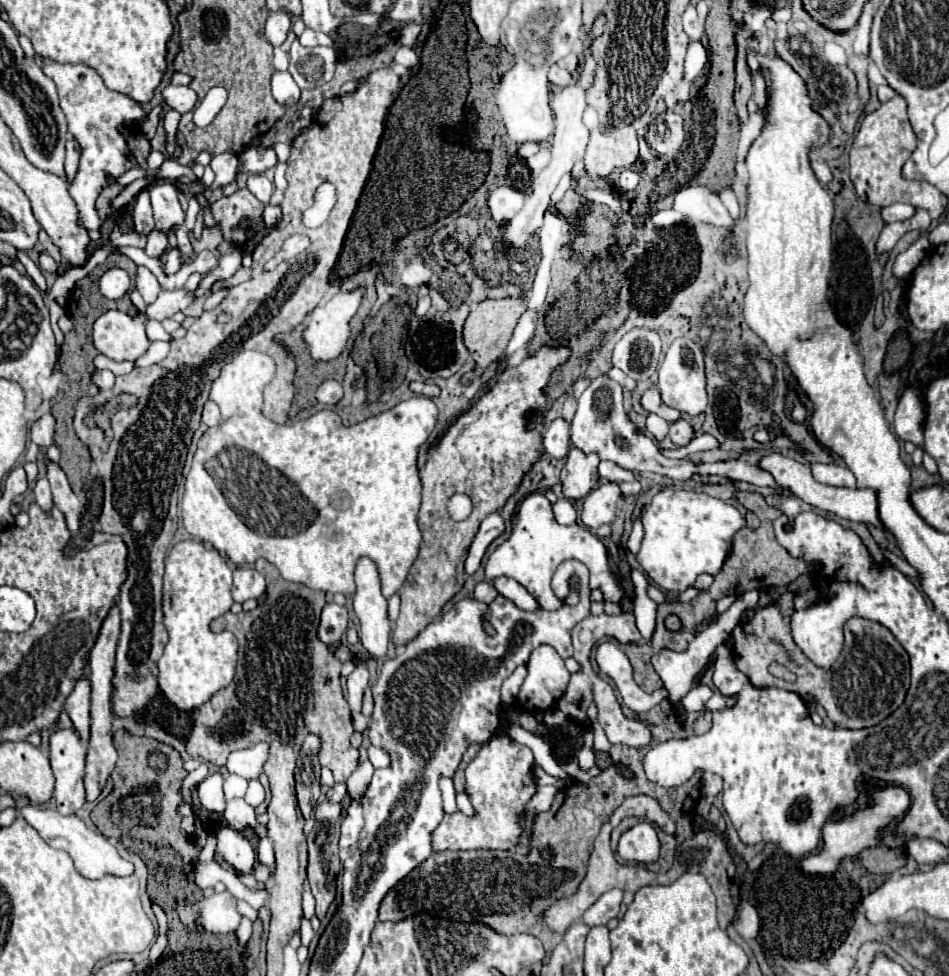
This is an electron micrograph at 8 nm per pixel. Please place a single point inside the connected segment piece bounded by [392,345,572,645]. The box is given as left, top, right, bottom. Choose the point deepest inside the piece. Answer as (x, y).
(486, 453)

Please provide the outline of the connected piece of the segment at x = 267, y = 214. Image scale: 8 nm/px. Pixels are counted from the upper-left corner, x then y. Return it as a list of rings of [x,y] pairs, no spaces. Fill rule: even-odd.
[[[266,205],[266,209],[264,209],[264,223],[266,223],[266,227],[274,227],[274,225],[278,225],[280,217],[282,217],[282,211],[280,211],[280,207]]]

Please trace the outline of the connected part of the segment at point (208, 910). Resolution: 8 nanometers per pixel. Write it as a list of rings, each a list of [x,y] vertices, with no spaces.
[[[224,891],[202,897],[196,903],[178,899],[178,917],[190,933],[206,929],[210,933],[228,935],[238,929],[242,915],[236,911],[236,899],[228,891]]]

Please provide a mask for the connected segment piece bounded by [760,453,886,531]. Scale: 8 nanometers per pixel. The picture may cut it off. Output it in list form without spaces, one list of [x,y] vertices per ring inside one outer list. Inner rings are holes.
[[[772,453],[772,455],[766,455],[760,463],[760,467],[768,473],[772,473],[772,477],[776,479],[778,485],[782,487],[788,487],[792,489],[792,493],[796,497],[800,497],[802,501],[806,501],[808,505],[812,507],[818,507],[822,511],[828,511],[828,513],[834,513],[842,519],[850,519],[850,521],[862,521],[862,523],[870,523],[882,531],[884,525],[878,517],[878,497],[876,497],[876,491],[874,489],[846,489],[846,487],[832,487],[832,485],[824,485],[824,483],[818,483],[814,477],[812,477],[812,471],[808,465],[802,465],[794,459],[788,459],[780,453]]]

